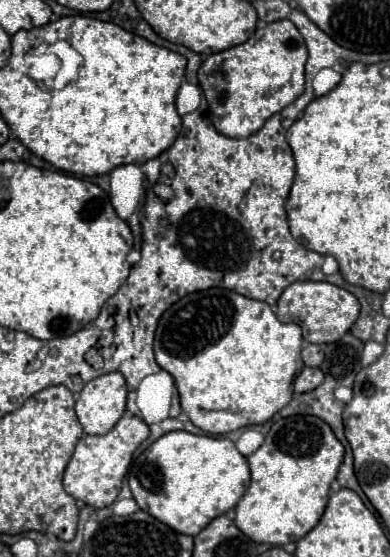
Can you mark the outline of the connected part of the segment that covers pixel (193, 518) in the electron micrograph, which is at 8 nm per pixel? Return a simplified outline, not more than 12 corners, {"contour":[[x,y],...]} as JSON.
{"contour":[[173,431],[131,465],[133,499],[197,535],[249,487],[225,436]]}

